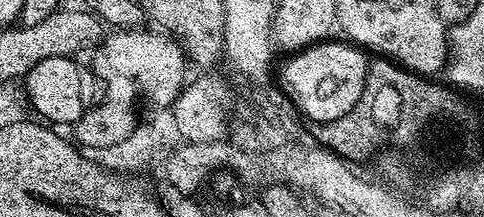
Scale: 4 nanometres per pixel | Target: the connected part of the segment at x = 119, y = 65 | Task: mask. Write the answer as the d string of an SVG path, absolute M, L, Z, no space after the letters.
M145 29L117 30L107 34L97 48L94 59L95 71L111 84L114 91L127 85L132 79L141 79L140 87L148 90L149 99L157 108L171 106L182 89L180 80L183 79L186 54L183 46L169 34L159 31L144 31Z

